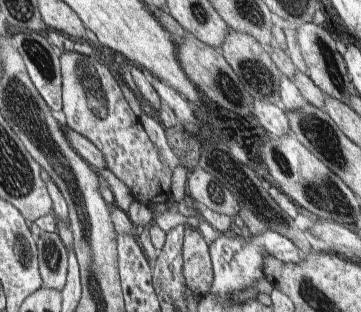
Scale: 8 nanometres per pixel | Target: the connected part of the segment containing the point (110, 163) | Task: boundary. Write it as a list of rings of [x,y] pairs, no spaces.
[[[62,52],[60,54],[61,76],[64,78],[64,92],[62,92],[62,110],[66,114],[67,127],[90,140],[104,156],[107,168],[126,184],[134,198],[149,208],[157,204],[167,204],[173,198],[171,192],[171,173],[159,158],[156,146],[150,141],[147,132],[136,114],[131,110],[121,87],[113,78],[110,70],[96,60],[95,56],[80,55],[76,52]]]

